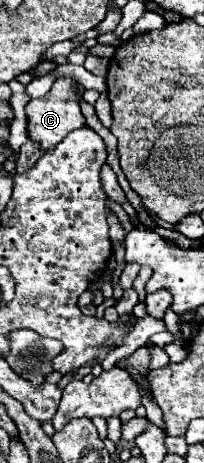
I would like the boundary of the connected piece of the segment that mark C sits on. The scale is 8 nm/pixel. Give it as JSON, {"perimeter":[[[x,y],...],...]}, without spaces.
{"perimeter":[[[60,77],[54,81],[52,89],[42,99],[32,99],[26,105],[28,115],[28,137],[40,145],[40,149],[50,151],[54,149],[70,131],[80,129],[84,125],[84,117],[80,113],[78,95],[74,91],[76,81],[72,77]]]}

